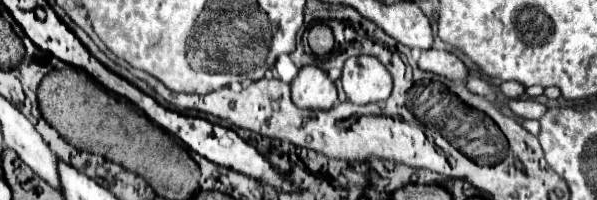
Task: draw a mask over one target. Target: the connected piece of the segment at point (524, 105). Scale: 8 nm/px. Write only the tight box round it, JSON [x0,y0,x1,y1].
[509,99,547,119]

